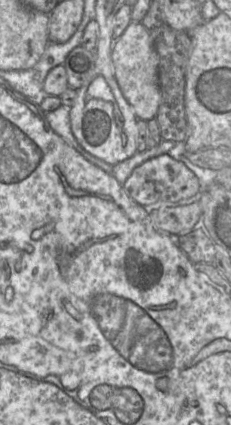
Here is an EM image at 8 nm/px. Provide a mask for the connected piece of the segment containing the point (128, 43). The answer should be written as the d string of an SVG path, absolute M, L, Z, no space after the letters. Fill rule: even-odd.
M132 21L124 33L114 41L112 61L119 87L133 107L137 118L146 121L155 119L161 101L159 56L151 35L142 22Z

